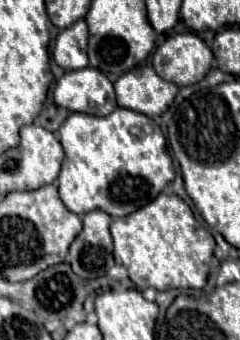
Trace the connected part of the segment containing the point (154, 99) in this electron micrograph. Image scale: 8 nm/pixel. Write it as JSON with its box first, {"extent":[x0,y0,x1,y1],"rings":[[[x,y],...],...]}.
{"extent":[114,66,178,118],"rings":[[[136,66],[134,70],[122,74],[114,88],[118,106],[150,118],[166,112],[178,94],[178,86],[162,80],[150,66]]]}

